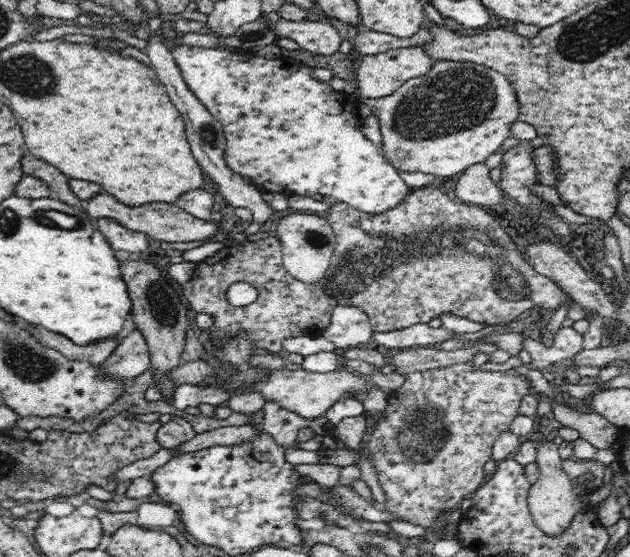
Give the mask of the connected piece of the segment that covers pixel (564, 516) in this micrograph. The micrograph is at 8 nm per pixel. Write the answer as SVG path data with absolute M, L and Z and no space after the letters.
M550 440L536 445L537 470L528 491L528 508L537 527L549 537L561 537L573 523L573 519L589 505L597 505L614 489L611 485L599 487L591 493L579 494L571 482L571 477L563 468L557 446Z

